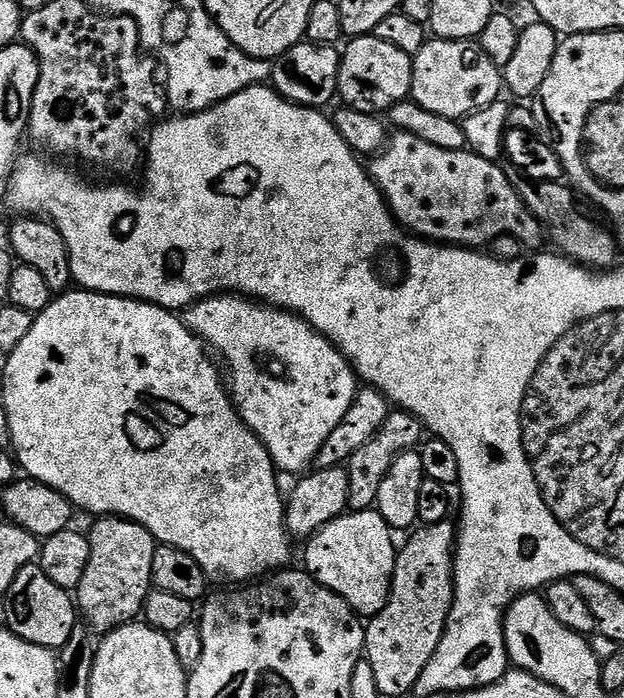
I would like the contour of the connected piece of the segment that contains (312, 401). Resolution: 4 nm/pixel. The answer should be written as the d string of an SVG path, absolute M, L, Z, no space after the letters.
M217 294L198 300L183 313L182 319L222 364L224 359L223 367L236 411L245 426L264 443L277 469L281 473L307 473L316 463L318 450L322 450L326 438L330 438L342 418L346 418L346 410L350 410L356 397L358 377L349 360L321 332L311 328L303 316L253 302L239 294Z

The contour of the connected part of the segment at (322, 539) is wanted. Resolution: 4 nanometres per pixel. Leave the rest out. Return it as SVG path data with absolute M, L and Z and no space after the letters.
M375 510L349 511L315 532L307 541L304 564L308 575L338 594L361 618L377 616L386 606L392 589L397 545L392 545L393 529Z

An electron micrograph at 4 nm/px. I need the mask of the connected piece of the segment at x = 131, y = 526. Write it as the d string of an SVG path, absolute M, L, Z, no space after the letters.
M101 516L95 523L92 532L87 533L90 542L90 562L86 562L86 574L82 574L82 582L74 589L74 599L83 623L93 633L107 634L123 624L133 623L143 613L148 593L154 588L152 567L154 550L158 545L150 530L138 526L132 520L124 520L121 516Z

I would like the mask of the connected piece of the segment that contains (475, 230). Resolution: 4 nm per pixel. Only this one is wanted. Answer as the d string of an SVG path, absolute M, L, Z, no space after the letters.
M397 131L371 161L370 175L387 200L392 215L399 220L400 227L414 236L437 244L473 250L491 245L499 236L518 238L518 242L522 242L528 250L540 250L546 244L544 225L526 206L526 202L522 202L506 178L503 167L497 161L482 158L477 152L442 150L442 146L430 146L430 142L424 142L414 134Z

